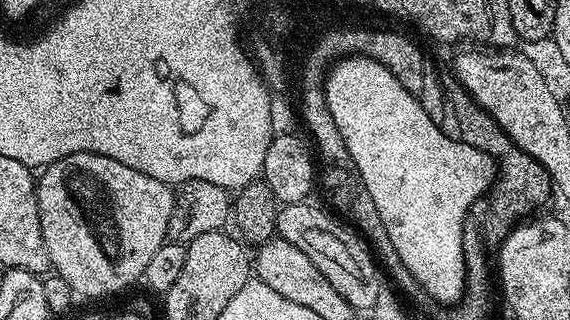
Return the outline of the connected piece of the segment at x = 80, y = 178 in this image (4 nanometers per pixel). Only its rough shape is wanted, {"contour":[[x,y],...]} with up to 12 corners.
{"contour":[[112,157],[37,176],[50,266],[79,296],[141,280],[176,195]]}

